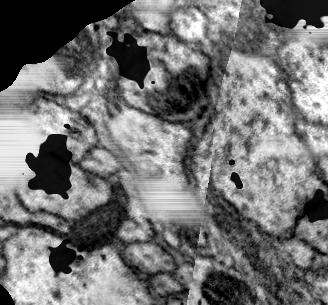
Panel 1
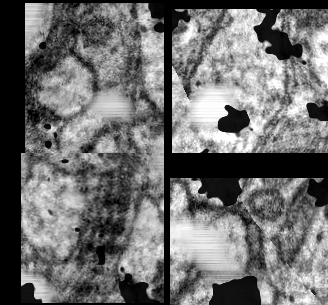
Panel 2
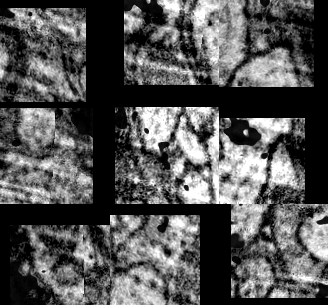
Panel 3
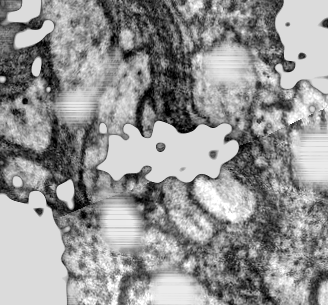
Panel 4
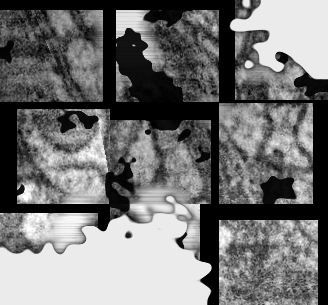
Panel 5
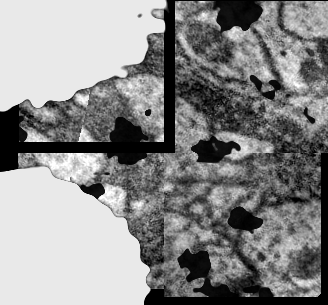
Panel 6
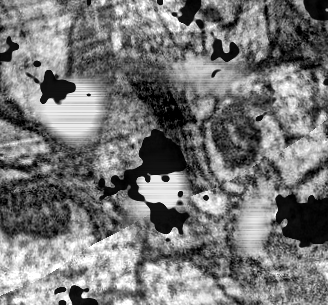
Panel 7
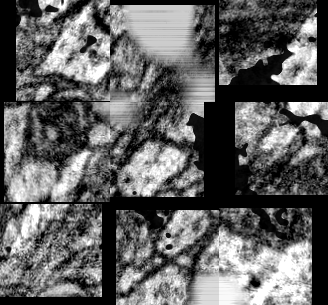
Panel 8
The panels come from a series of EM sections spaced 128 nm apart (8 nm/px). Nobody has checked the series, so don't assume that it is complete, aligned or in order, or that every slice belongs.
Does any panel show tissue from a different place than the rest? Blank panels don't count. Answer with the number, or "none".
1

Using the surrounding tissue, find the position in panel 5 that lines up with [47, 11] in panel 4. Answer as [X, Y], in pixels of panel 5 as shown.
[54, 42]

